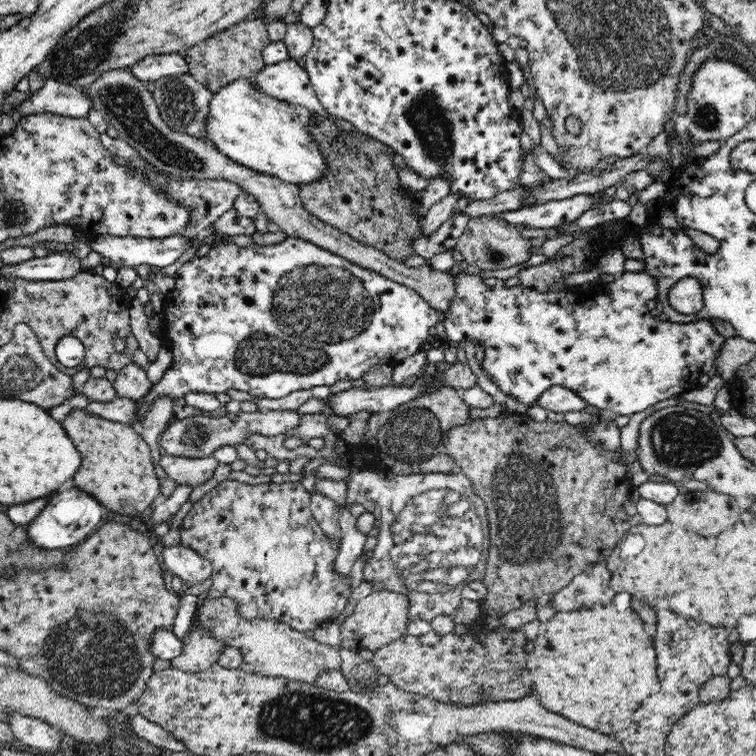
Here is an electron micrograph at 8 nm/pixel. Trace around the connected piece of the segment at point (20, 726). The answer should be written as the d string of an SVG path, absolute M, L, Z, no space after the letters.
M12 715L9 725L17 740L22 743L42 750L44 755L58 752L61 746L61 732L56 730L46 721L30 718L22 715Z

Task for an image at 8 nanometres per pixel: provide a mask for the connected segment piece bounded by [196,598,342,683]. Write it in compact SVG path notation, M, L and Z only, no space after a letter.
M214 598L214 600L200 600L200 608L196 614L197 622L211 630L211 634L216 638L221 638L227 645L235 646L242 651L243 659L246 664L250 664L256 674L266 677L286 678L292 681L305 683L315 683L322 674L327 671L341 670L342 659L339 647L322 644L317 640L306 637L305 633L288 626L282 621L272 619L244 619L238 615L237 603L232 598Z

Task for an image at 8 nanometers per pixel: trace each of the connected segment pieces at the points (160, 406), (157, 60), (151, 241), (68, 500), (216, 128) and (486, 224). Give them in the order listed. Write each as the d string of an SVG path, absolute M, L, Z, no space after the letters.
M164 397L156 399L151 404L151 409L141 422L143 428L142 437L151 448L152 463L156 468L156 476L158 477L167 476L159 463L163 453L159 438L172 422L172 418L172 399Z
M160 54L140 59L130 68L131 74L143 84L158 82L164 77L189 73L183 54Z
M210 230L205 232L201 232L196 234L196 236L186 236L185 233L171 236L168 238L118 238L112 237L110 235L102 235L97 238L90 238L89 246L91 250L96 250L96 252L100 252L101 256L104 258L109 258L109 264L99 265L96 268L93 268L92 272L103 276L106 280L110 282L114 282L116 280L116 271L121 266L156 266L159 268L164 268L164 266L170 266L170 264L174 264L182 254L188 248L192 246L196 246L199 248L204 244L208 244L210 247L218 246L220 243L233 242L231 239L232 236L224 235L220 236L219 233L214 233Z
M78 488L56 492L48 498L41 513L26 527L32 543L42 549L66 550L80 544L97 529L104 516L104 508L94 497Z
M240 78L213 94L207 136L222 154L238 164L297 187L319 181L327 171L325 158L308 126L300 122L295 106L263 94L249 78Z
M494 215L472 219L457 242L455 252L459 258L472 266L478 266L479 269L504 270L528 260L530 246L530 241L520 235L519 228Z

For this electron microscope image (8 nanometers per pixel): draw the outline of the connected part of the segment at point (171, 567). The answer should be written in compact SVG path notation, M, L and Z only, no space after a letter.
M182 546L163 548L162 560L168 567L168 576L176 576L182 584L196 586L213 577L213 567L206 558Z

